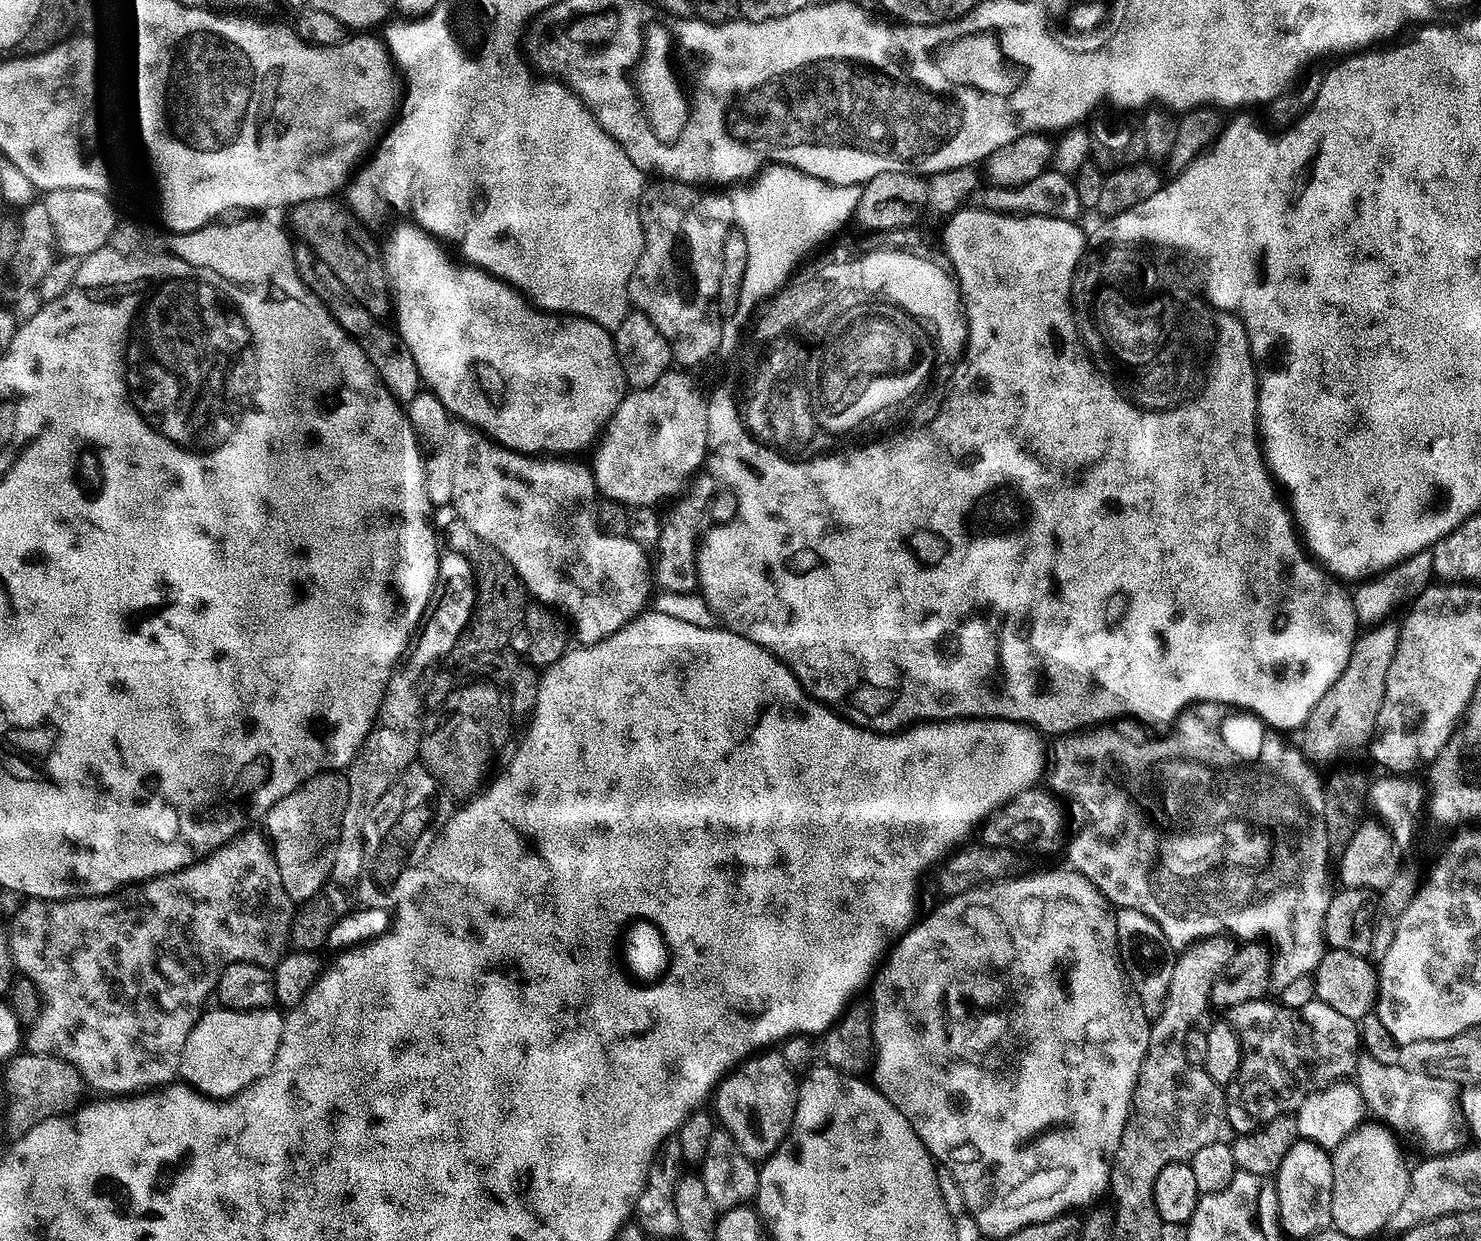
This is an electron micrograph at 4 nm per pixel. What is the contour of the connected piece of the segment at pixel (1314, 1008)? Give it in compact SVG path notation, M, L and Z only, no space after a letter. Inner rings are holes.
M1264 998L1251 1000L1230 1010L1232 1029L1240 1039L1240 1065L1238 1074L1226 1088L1224 1114L1227 1127L1233 1128L1240 1138L1259 1131L1272 1120L1299 1112L1317 1094L1355 1077L1357 1060L1362 1055L1361 1029L1357 1021L1330 1010L1321 1000L1313 999L1306 1006L1286 1008L1284 1012L1276 1011L1266 1001Z

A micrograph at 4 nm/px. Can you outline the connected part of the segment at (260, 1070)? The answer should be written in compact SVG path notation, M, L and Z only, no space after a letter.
M218 1008L201 1013L182 1048L179 1077L209 1099L229 1099L271 1070L281 1044L283 1013L276 1008L234 1011Z

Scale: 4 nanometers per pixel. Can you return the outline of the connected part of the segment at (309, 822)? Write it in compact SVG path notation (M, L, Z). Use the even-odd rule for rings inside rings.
M336 770L319 772L316 776L308 777L302 786L298 786L298 790L286 794L286 798L279 800L264 817L262 824L263 827L268 827L266 836L271 843L274 858L278 862L278 874L282 874L282 886L293 902L309 900L322 885L329 883L336 843L340 838L340 823L344 817L347 801L347 779Z

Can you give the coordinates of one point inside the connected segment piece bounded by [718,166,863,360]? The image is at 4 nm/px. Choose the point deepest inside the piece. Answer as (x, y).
(784, 215)

